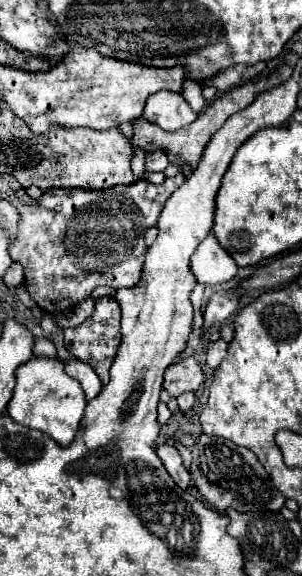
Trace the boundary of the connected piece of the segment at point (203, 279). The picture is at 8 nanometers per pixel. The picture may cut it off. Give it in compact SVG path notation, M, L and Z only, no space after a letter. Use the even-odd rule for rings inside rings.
M209 233L209 237L197 247L189 261L189 267L197 283L205 287L227 283L233 277L237 277L239 271L235 259L227 255L227 251L217 243L213 233Z

